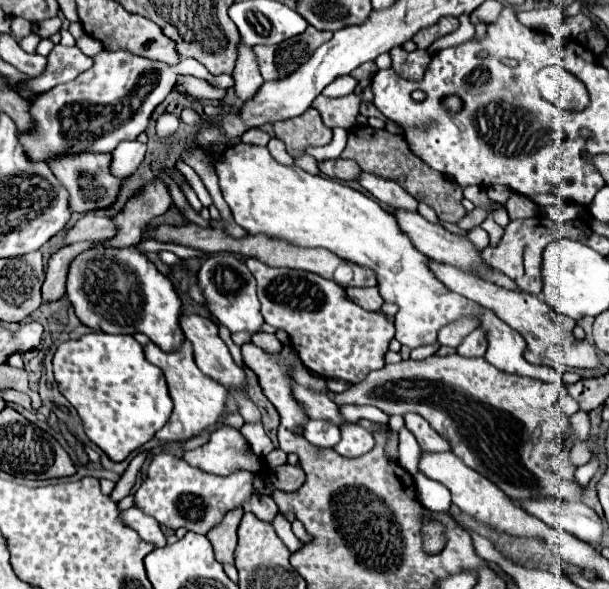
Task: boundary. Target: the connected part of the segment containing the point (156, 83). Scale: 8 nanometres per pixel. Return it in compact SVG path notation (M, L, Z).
M102 50L94 56L94 66L90 70L30 100L32 128L26 132L18 130L18 140L32 162L46 162L46 158L58 154L110 152L120 140L134 140L146 130L150 114L172 92L178 74L198 76L217 88L234 86L232 75L212 75L194 58L182 58L178 66L166 66L126 50Z

